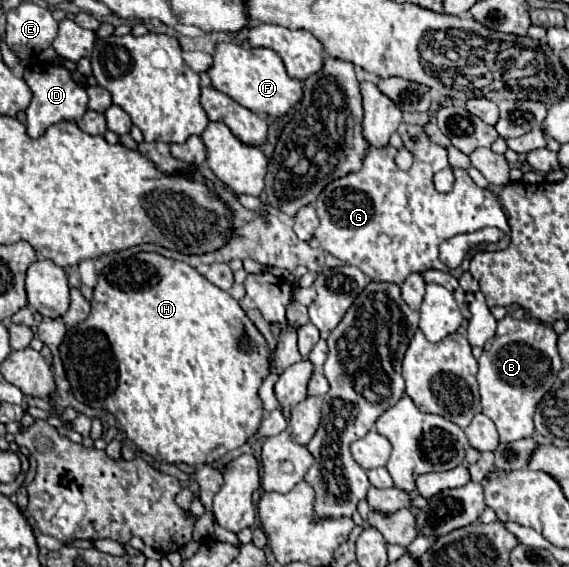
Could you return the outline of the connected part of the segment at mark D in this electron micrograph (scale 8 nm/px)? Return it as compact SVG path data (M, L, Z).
M48 62L26 66L24 82L30 86L30 90L34 94L30 106L26 108L26 116L28 116L26 128L28 128L30 138L40 138L46 132L46 128L56 122L62 122L62 120L78 122L84 116L84 112L88 110L86 88L76 84L64 66L54 66Z

